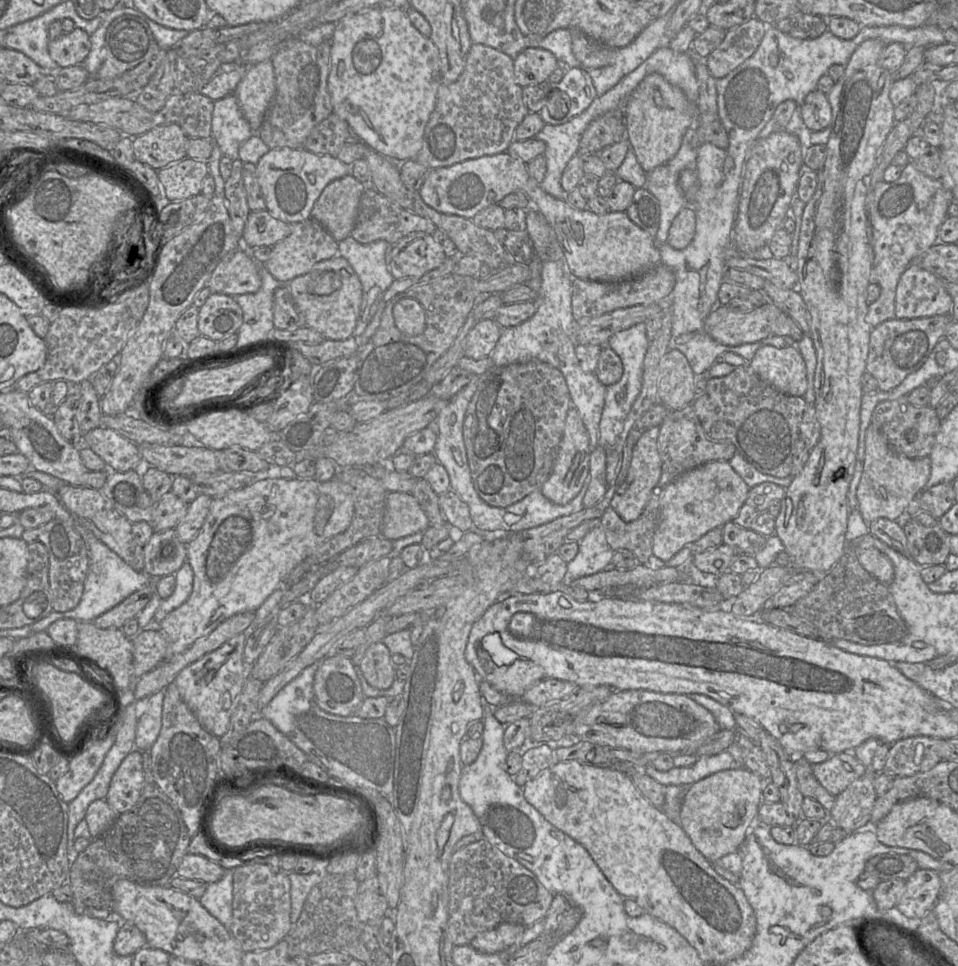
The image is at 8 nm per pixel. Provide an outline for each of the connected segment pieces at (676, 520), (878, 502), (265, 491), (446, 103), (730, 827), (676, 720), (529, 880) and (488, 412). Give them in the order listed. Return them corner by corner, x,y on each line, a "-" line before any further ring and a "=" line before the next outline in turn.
712,461
679,476
665,487
660,497
660,520
653,537
653,555
662,561
670,560
712,529
732,521
749,490
728,461
=
870,423
865,434
863,472
856,492
857,508
864,521
869,524
879,518
891,521
902,519
909,503
926,485
930,472
931,460
929,457
908,459
897,453
878,428
=
298,477
292,479
262,479
244,488
230,491
223,496
213,497
209,507
209,513
198,535
187,544
187,563
189,563
193,570
192,592
181,606
171,611
158,625
159,630
164,634
168,644
166,658
171,658
183,652
197,640
211,633
220,623
229,617
243,612
255,612
277,588
281,587
284,583
284,579
297,565
310,556
326,540
344,532
351,524
353,515
354,497
352,488
337,479
331,479
325,482
319,482
314,478
301,479
=
472,43
464,70
458,79
451,84
441,83
435,108
424,130
422,148
413,160
435,169
505,152
514,141
517,126
528,113
529,110
523,101
522,87
515,81
514,59
490,46
=
746,768
720,771
685,790
681,807
681,827
695,848
711,863
737,852
756,823
763,802
765,781
=
650,690
614,691
605,701
581,713
573,722
572,736
577,741
587,741
601,746
626,749
642,754
695,754
710,737
720,731
714,716
706,708
684,694
659,693
=
483,838
453,853
449,863
448,877
448,932
454,946
469,945
476,935
489,931
502,923
530,926
545,917
555,896
529,869
503,854
=
538,360
494,366
477,377
477,389
463,421
463,441
474,489
485,503
505,508
540,490
552,472
571,407
570,393
562,373

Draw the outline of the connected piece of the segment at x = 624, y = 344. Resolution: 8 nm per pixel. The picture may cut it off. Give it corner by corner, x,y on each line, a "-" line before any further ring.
639,323
626,330
612,335
606,345
611,348
621,359
623,374
621,379
606,387
605,403
599,423
598,444
604,449
612,445
623,430
624,421
638,397
642,387
643,362
650,341
646,335
646,324

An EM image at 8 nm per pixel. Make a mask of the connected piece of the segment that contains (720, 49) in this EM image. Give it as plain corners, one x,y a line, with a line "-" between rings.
753,17
727,30
722,43
705,59
710,74
721,79
739,67
755,53
766,29
765,23

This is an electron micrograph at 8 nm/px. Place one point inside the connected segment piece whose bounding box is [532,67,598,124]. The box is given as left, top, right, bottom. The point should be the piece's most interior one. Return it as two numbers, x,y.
577,87

